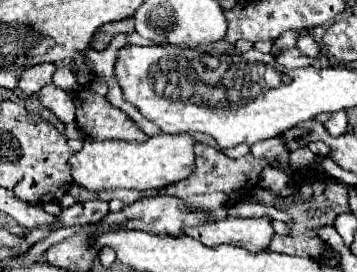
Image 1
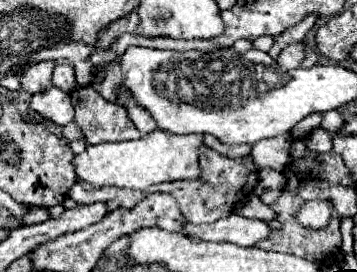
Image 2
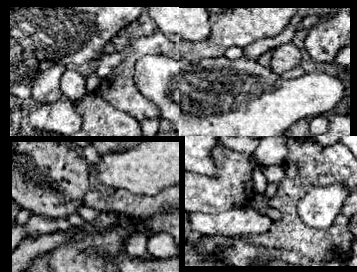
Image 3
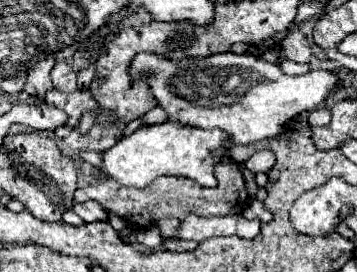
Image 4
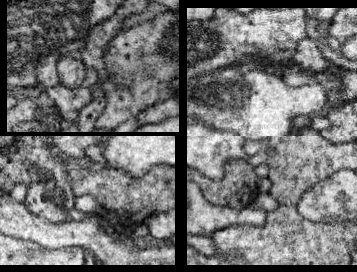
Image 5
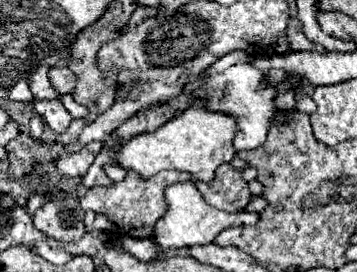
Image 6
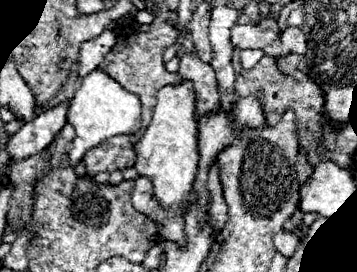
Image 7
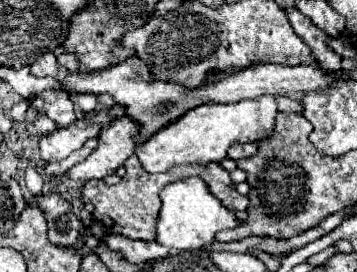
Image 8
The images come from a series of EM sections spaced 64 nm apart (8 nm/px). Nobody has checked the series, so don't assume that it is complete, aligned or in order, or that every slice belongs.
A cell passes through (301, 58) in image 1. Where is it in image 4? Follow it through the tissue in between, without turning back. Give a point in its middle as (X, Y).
(295, 47)

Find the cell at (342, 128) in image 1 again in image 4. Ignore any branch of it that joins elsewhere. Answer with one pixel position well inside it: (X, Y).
(320, 117)

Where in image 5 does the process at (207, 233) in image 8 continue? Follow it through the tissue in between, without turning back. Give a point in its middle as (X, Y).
(200, 218)

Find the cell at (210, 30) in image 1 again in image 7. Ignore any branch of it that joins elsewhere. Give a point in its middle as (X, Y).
(327, 191)

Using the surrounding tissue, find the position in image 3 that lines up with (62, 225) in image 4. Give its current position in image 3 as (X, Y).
(74, 231)

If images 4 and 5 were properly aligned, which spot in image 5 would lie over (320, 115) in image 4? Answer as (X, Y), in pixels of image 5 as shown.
(328, 122)

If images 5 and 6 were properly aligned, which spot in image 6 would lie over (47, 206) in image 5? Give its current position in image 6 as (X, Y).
(56, 221)

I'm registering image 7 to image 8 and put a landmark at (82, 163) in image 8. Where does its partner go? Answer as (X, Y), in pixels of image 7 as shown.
(193, 37)

